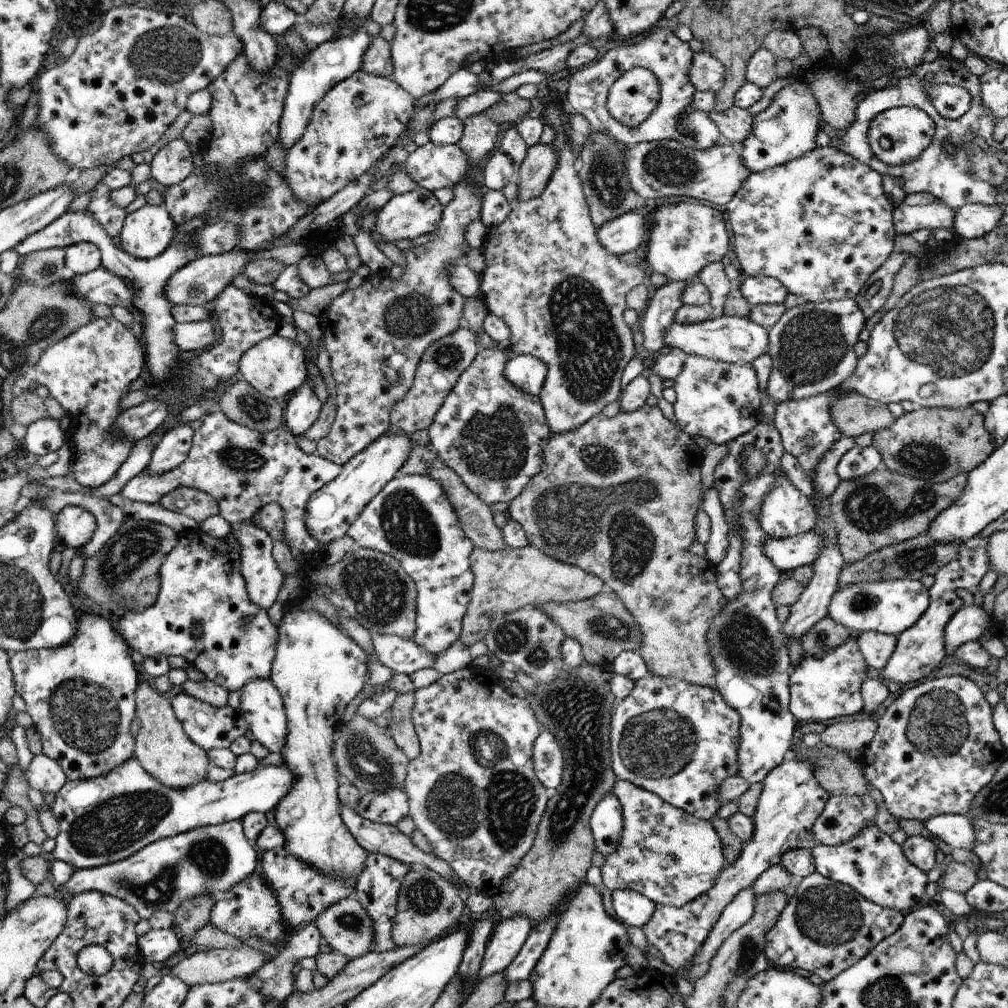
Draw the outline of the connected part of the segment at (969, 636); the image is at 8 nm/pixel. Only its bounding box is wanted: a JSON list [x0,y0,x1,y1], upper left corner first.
[944,605,991,654]

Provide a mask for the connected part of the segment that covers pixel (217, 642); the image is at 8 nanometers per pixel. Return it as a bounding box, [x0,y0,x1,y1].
[118,529,279,690]

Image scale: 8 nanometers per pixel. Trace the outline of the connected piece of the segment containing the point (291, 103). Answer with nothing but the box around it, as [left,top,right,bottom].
[279,28,373,152]

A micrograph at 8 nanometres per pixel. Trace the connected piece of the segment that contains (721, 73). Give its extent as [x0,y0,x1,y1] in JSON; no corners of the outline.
[688,51,725,93]

